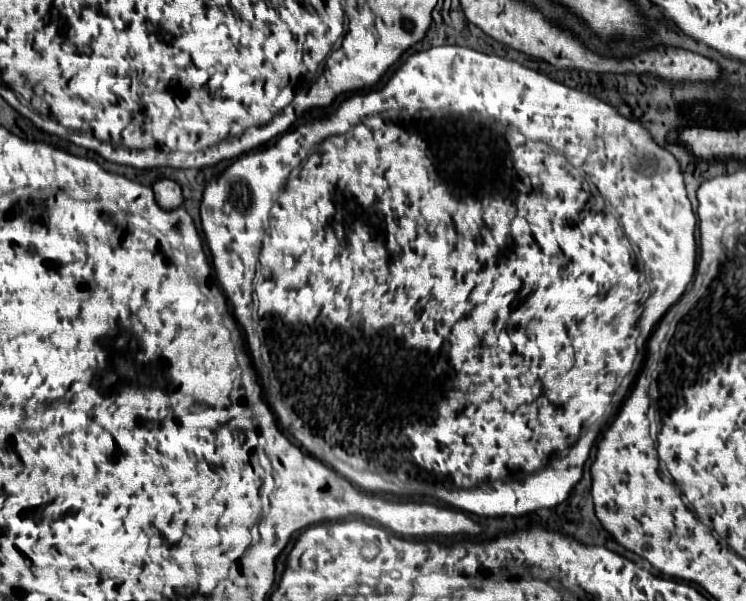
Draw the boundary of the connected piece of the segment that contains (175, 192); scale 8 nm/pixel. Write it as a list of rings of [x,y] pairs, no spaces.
[[[168,178],[158,180],[158,182],[152,184],[152,190],[154,190],[158,204],[166,210],[178,208],[182,204],[182,190],[174,180],[168,180]]]

